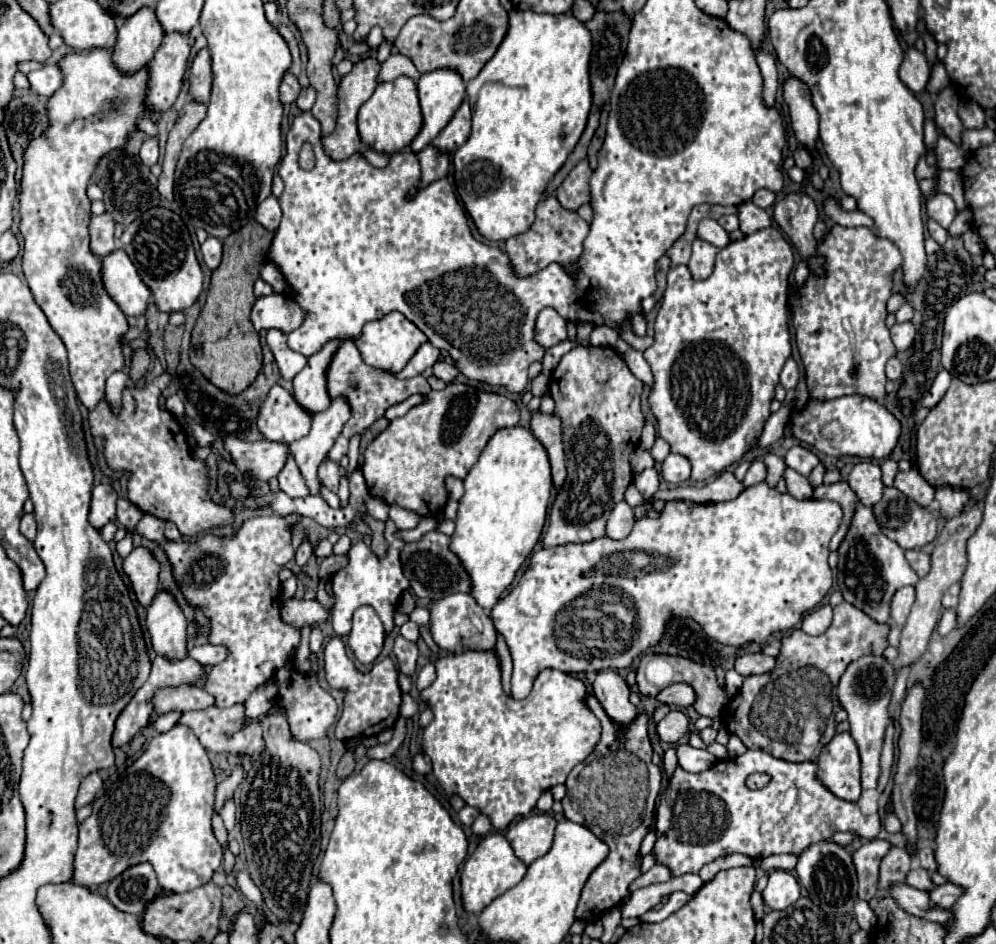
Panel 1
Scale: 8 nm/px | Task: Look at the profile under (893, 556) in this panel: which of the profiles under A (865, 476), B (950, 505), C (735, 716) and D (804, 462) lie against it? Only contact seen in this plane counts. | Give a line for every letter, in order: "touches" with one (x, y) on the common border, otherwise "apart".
A: touches (865, 505)
B: apart
C: touches (865, 613)
D: apart

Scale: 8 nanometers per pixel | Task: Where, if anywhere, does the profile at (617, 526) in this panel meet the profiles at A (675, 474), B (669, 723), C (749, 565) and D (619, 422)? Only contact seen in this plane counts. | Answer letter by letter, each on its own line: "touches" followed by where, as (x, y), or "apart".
A: apart
B: apart
C: touches (622, 538)
D: touches (609, 515)

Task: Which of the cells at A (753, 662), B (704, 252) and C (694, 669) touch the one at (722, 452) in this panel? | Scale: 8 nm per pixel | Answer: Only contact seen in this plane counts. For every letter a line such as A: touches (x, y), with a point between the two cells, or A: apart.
A: apart
B: touches (711, 271)
C: apart

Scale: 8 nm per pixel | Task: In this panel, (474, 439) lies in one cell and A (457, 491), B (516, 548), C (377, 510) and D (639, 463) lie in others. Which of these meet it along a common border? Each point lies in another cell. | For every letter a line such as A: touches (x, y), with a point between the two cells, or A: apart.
A: touches (447, 487)
B: touches (484, 446)
C: touches (379, 498)
D: apart

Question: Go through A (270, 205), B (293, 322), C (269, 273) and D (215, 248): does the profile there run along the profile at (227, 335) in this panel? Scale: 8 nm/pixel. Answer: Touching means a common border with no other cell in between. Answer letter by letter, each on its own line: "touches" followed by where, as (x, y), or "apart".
A: touches (263, 226)
B: touches (250, 316)
C: touches (261, 269)
D: touches (221, 257)

